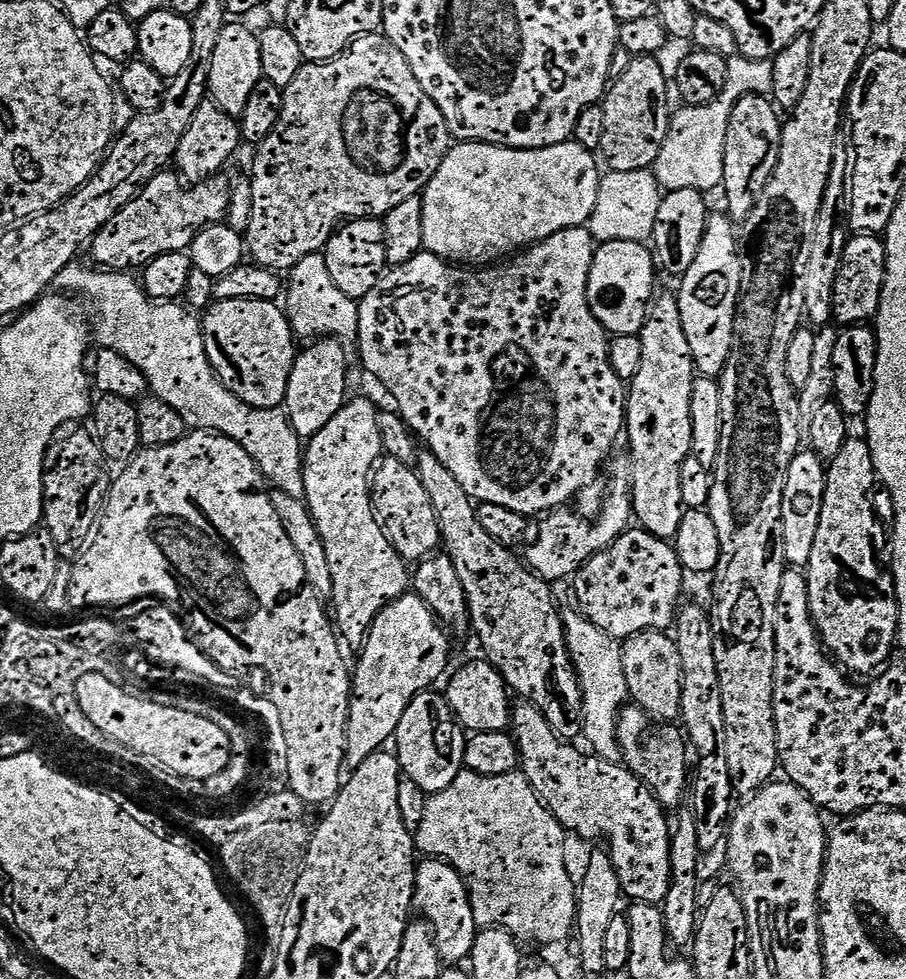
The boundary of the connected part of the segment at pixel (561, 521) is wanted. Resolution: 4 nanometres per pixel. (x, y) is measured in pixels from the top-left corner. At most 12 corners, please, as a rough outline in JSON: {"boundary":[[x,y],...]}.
{"boundary":[[627,483],[596,520],[565,506],[547,513],[527,545],[543,580],[575,577],[634,520]]}

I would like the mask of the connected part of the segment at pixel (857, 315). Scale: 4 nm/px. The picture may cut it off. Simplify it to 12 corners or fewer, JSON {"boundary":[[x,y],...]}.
{"boundary":[[876,234],[849,239],[832,320],[864,326],[880,310],[888,249]]}

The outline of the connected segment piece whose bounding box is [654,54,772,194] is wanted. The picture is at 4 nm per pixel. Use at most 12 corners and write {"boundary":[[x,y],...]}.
{"boundary":[[735,55],[714,102],[671,117],[654,171],[665,193],[724,183],[730,114],[772,91],[767,60]]}

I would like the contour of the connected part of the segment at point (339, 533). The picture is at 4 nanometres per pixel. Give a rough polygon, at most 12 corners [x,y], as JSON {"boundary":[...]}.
{"boundary":[[366,398],[307,441],[303,497],[334,624],[360,650],[410,588],[372,509],[384,452]]}

